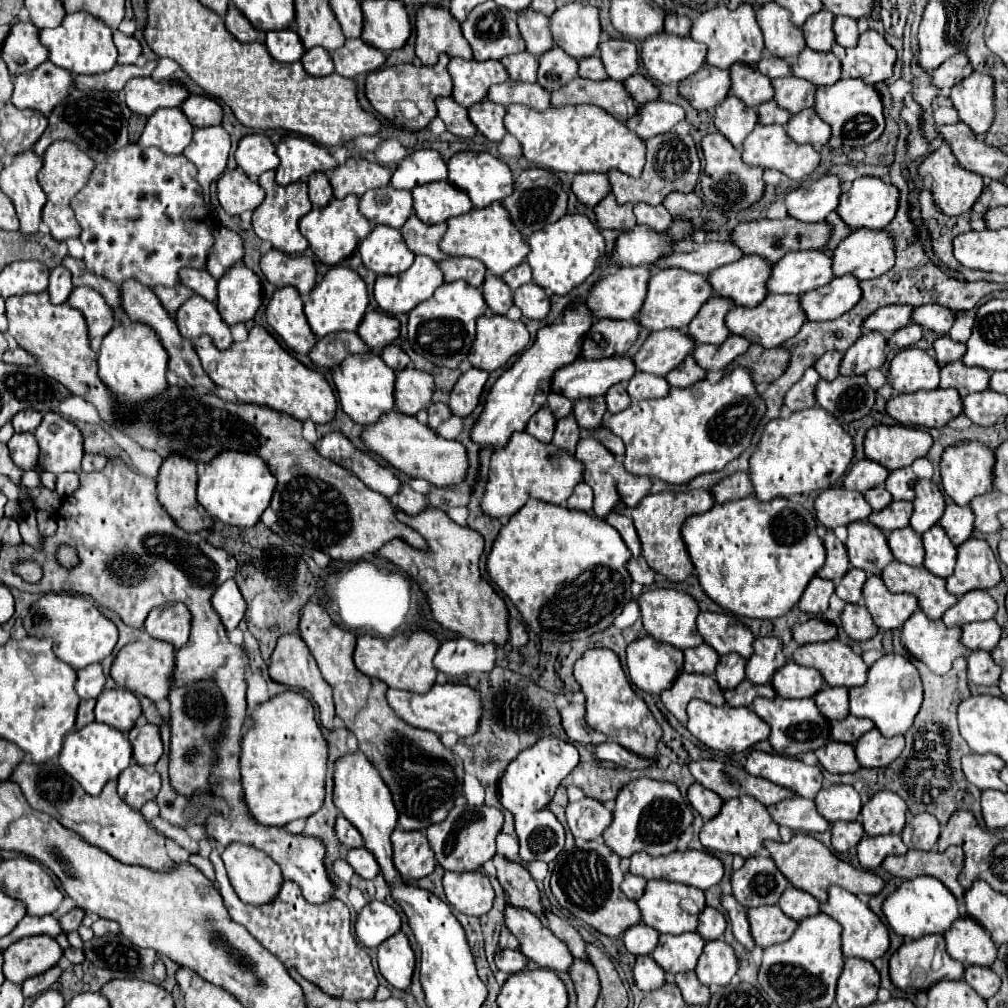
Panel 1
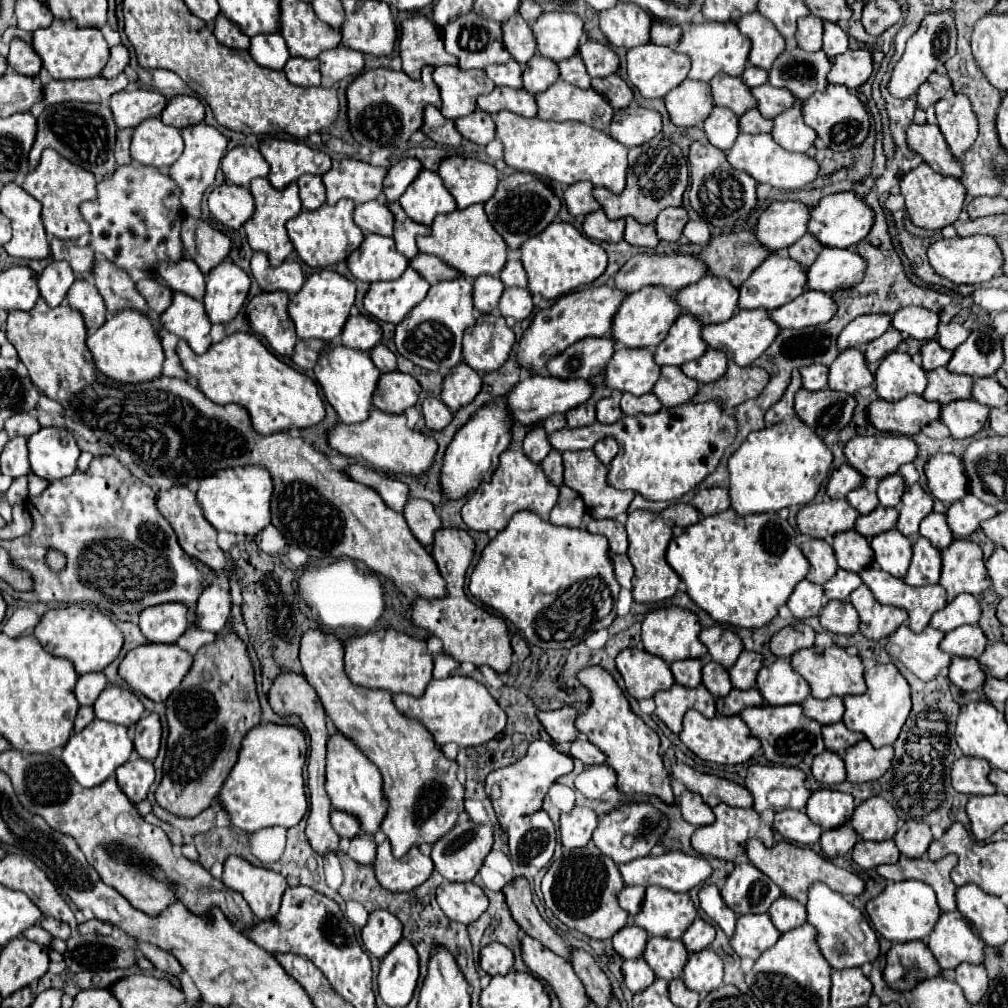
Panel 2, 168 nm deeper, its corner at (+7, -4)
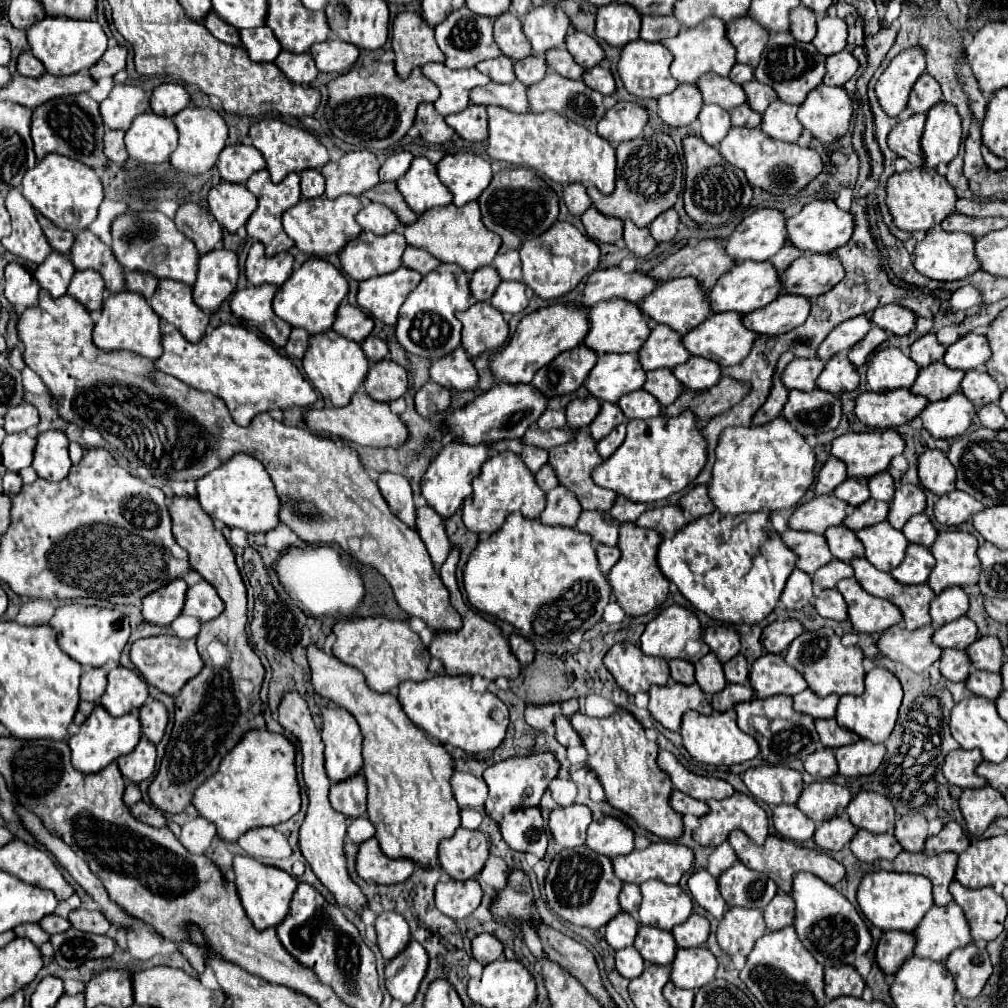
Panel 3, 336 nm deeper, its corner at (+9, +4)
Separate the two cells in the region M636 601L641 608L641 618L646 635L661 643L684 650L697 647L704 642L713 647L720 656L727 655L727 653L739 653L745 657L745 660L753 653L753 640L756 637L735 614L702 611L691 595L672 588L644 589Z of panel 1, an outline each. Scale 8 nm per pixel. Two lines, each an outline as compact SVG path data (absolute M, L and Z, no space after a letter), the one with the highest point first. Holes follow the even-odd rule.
M672 588L644 589L644 592L636 601L641 608L641 618L646 635L661 643L673 645L680 650L703 644L703 637L699 634L696 624L696 617L700 613L700 608L691 595Z
M700 610L696 624L703 642L720 656L739 653L745 660L751 657L756 637L735 614Z

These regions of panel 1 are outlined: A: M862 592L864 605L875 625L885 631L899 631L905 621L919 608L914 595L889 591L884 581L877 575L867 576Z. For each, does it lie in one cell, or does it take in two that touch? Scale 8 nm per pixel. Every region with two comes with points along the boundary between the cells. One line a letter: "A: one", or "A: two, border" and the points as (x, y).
A: one

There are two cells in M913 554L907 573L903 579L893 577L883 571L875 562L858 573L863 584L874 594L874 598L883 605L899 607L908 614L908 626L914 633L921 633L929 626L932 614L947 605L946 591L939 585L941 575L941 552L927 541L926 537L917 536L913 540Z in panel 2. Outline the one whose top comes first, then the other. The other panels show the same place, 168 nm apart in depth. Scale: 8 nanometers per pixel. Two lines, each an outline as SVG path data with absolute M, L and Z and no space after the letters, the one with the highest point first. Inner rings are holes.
M922 536L915 537L912 550L910 565L903 578L904 583L910 587L939 584L941 552Z
M875 562L858 573L863 584L874 594L874 598L883 605L899 607L908 614L908 626L914 633L921 633L926 626L929 626L932 614L944 609L947 605L946 591L939 584L926 585L923 587L910 587L903 579L893 577L892 574L883 571Z

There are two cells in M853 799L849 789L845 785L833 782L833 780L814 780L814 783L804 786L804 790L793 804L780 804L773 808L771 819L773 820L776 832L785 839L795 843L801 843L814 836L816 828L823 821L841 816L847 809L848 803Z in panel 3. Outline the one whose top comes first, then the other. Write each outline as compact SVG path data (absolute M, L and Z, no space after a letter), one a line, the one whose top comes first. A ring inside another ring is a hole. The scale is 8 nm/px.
M814 780L814 783L804 786L804 790L795 803L804 815L819 825L823 821L841 816L853 799L845 785L833 780Z
M780 804L773 808L771 815L776 832L785 839L801 843L814 836L817 824L804 815L796 804Z

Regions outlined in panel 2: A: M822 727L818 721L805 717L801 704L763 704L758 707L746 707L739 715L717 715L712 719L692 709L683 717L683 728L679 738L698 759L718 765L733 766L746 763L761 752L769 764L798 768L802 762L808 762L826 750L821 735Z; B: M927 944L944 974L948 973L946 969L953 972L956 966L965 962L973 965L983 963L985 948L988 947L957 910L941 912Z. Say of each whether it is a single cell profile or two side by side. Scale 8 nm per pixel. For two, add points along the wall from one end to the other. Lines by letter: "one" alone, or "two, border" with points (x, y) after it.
A: two, border (738, 716), (747, 726), (748, 732), (759, 741), (760, 751)
B: one

